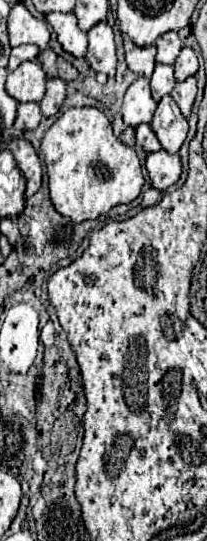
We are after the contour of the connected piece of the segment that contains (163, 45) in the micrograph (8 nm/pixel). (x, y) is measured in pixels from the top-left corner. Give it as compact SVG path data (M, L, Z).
M166 32L158 38L156 42L158 46L158 54L156 54L156 62L160 64L174 64L180 50L182 50L182 42L178 38L178 32Z

